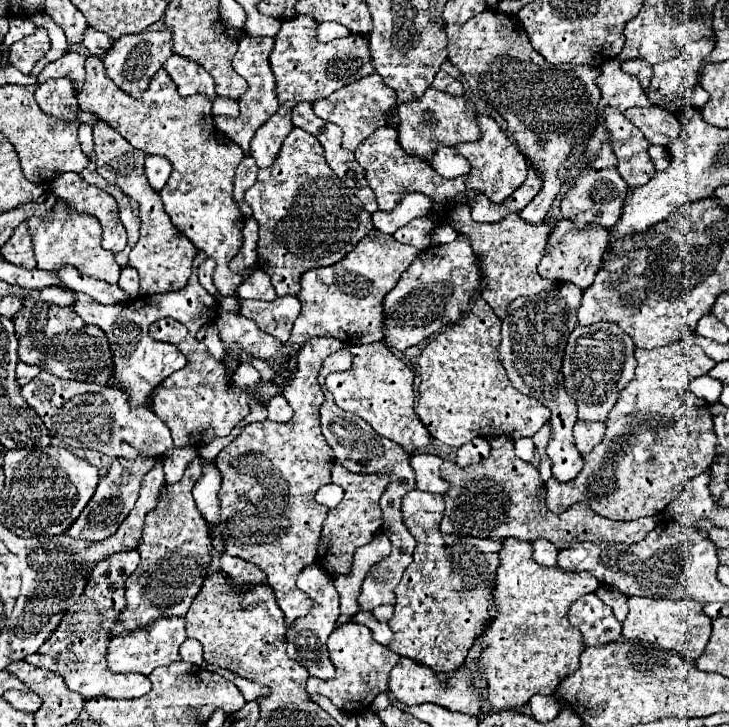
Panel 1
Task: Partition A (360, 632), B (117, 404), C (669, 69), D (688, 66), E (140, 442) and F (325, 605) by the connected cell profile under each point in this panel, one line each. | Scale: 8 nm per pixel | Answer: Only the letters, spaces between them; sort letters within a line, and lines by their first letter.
A
B E
C D
F

